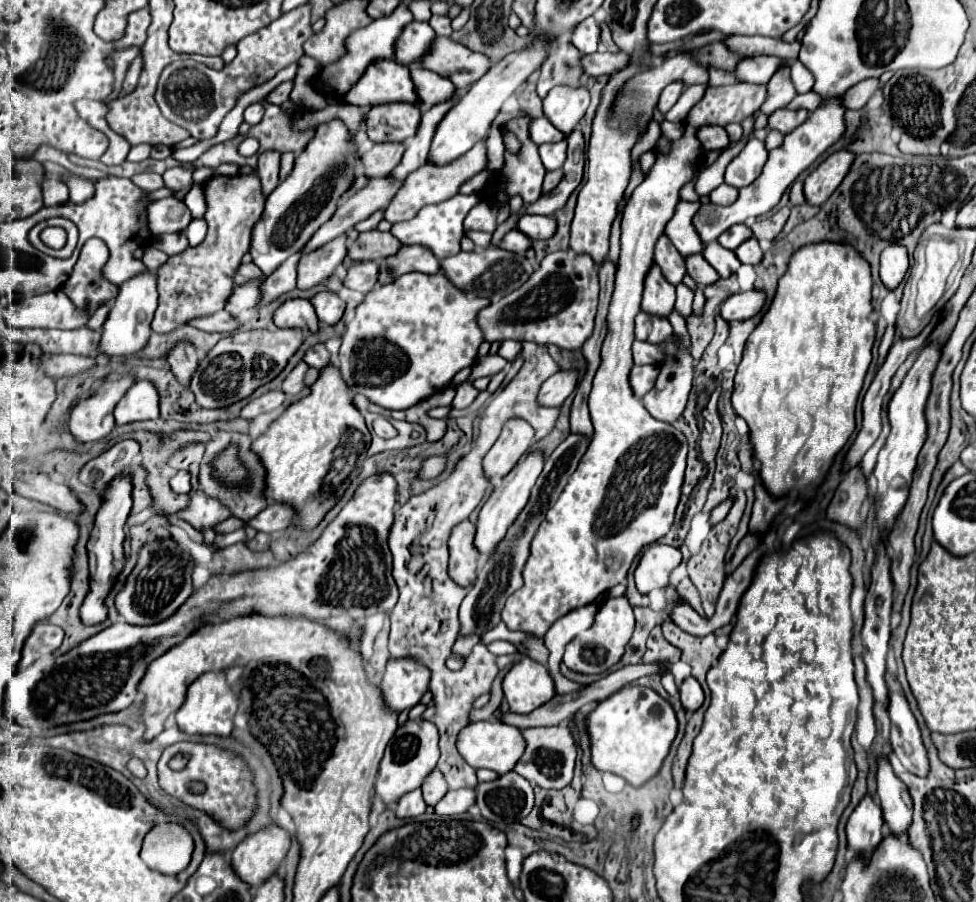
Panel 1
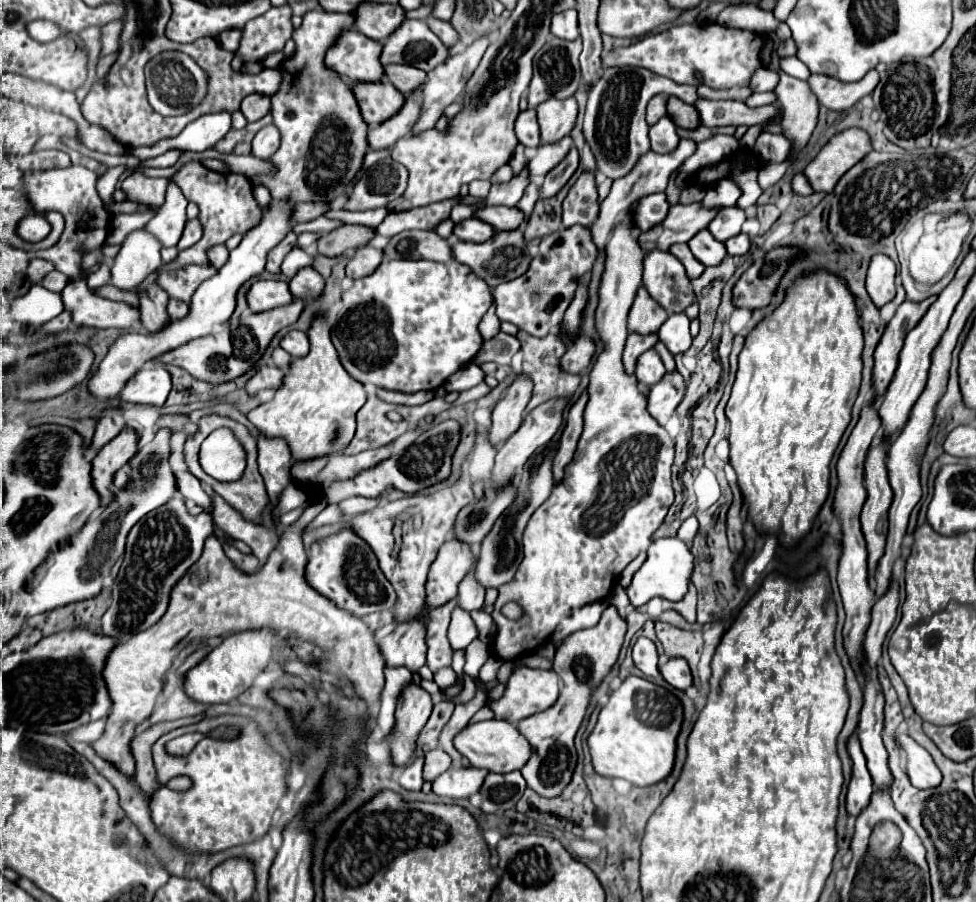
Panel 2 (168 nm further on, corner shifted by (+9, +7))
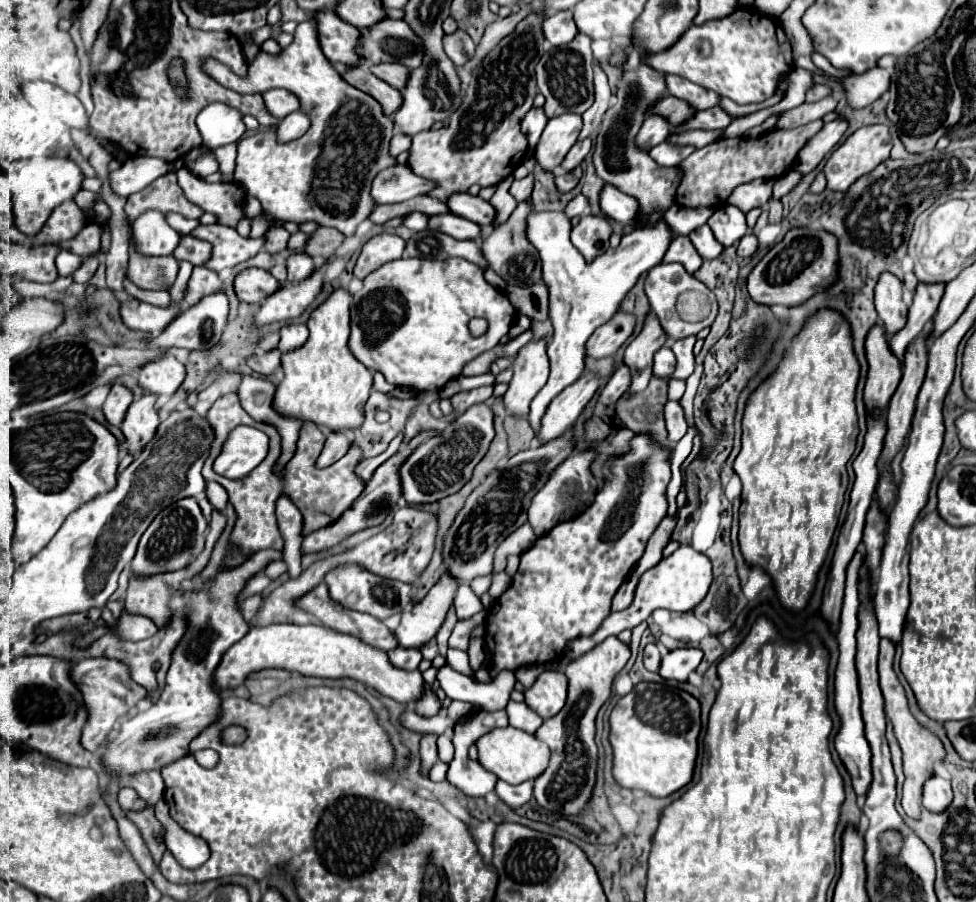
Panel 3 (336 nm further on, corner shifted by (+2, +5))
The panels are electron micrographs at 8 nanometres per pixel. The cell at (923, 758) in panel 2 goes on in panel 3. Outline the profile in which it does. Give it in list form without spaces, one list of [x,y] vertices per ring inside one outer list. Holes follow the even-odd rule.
[[[933,774],[923,786],[923,806],[931,812],[941,812],[945,810],[953,800],[951,792],[951,782]]]

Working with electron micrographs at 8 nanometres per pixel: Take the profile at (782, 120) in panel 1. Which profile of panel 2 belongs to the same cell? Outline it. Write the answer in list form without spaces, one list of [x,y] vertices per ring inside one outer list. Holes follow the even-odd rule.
[[[698,100],[694,108],[700,114],[702,126],[754,126],[770,120],[778,112],[776,104],[762,108],[748,108],[744,102],[734,100]]]

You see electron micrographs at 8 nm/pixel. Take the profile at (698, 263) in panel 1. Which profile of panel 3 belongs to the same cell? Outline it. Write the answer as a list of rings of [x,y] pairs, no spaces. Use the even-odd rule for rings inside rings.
[[[677,236],[671,242],[663,262],[679,262],[679,264],[683,264],[687,268],[689,274],[695,274],[701,268],[703,258],[697,254],[697,250],[693,250],[693,246],[691,246],[687,236]]]

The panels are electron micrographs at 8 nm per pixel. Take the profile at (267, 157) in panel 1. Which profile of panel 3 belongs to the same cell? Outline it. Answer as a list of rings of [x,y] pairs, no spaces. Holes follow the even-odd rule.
[[[293,112],[289,116],[285,116],[279,124],[277,124],[277,142],[279,144],[287,144],[299,136],[303,136],[309,128],[309,118],[303,112]]]

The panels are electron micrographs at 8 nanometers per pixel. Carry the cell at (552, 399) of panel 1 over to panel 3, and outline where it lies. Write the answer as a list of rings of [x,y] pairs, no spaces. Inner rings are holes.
[[[617,312],[609,322],[599,326],[587,340],[587,356],[591,358],[605,358],[613,356],[617,348],[631,336],[633,332],[633,316]]]

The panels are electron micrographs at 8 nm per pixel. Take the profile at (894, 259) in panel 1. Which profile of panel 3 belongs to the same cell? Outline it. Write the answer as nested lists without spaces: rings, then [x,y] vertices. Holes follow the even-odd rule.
[[[881,274],[875,286],[875,308],[889,334],[895,334],[905,326],[907,304],[903,302],[903,284],[895,274]]]

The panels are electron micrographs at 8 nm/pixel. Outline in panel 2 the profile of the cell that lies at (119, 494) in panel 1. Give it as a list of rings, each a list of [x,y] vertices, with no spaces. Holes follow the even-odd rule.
[[[124,428],[114,440],[110,440],[98,456],[92,460],[92,476],[94,486],[100,496],[112,496],[108,486],[112,484],[114,472],[124,466],[138,450],[138,434],[132,428]]]

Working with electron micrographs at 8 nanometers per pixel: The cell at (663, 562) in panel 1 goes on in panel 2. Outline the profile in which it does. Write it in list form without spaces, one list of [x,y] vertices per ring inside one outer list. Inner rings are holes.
[[[678,538],[654,540],[648,548],[646,562],[634,574],[632,584],[626,590],[632,608],[640,608],[656,596],[664,598],[664,600],[670,600],[670,602],[680,602],[688,592],[692,572],[694,572],[694,556],[692,556],[692,552],[688,550],[688,546],[684,542],[680,542]]]

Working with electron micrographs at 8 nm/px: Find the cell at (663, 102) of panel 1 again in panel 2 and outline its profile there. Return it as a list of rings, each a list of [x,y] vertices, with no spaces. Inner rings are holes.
[[[654,96],[648,104],[646,122],[648,126],[654,126],[662,116],[666,116],[666,96]]]

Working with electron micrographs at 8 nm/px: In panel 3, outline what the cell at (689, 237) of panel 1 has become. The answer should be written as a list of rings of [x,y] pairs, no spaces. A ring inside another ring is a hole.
[[[605,184],[601,192],[601,210],[617,222],[633,224],[633,218],[637,218],[637,198],[629,198],[615,186]]]

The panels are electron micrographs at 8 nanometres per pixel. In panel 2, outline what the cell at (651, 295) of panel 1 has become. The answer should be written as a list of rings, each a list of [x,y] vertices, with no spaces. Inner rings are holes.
[[[640,288],[636,294],[636,300],[630,308],[628,332],[640,334],[640,336],[658,334],[658,330],[666,322],[666,318],[668,318],[666,312],[662,312],[662,308],[658,308],[658,304],[654,304],[650,300],[650,294],[646,292],[646,288]]]

